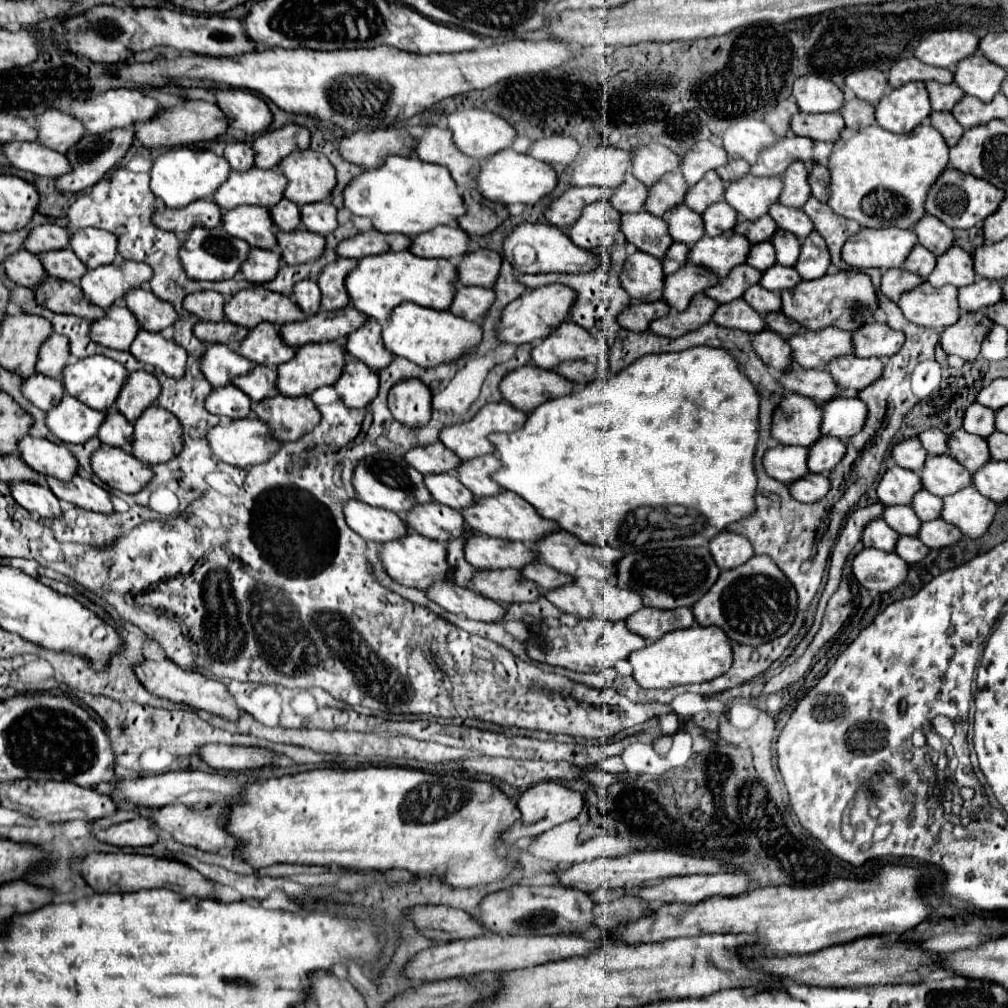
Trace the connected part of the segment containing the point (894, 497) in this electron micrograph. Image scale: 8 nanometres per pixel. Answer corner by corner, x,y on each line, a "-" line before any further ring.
892,466
884,472
878,482
878,498
884,506
892,504
910,504
912,496
922,488
922,480
916,472
904,470
900,466

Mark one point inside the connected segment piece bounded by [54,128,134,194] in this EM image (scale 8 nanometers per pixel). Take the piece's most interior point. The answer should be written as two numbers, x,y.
96,154

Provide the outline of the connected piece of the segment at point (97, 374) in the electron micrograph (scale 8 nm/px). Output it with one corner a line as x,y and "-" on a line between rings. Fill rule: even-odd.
86,356
74,364
64,366
62,384
66,394
78,398
94,410
108,410
128,372
120,362
106,356

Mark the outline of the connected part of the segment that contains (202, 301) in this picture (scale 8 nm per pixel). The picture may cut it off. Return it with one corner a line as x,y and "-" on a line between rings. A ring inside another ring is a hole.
200,290
200,292
188,294
184,298
182,306
184,306
184,310
198,316
200,320
210,320
210,322
224,320
224,314
222,314
224,296
218,292
212,292
212,290

